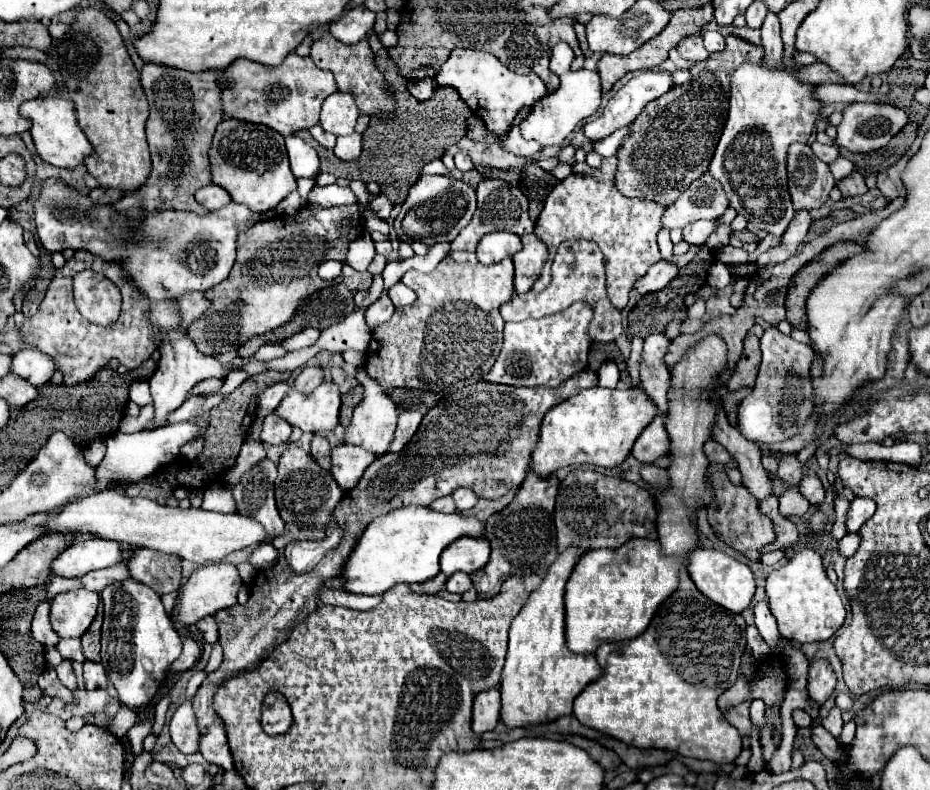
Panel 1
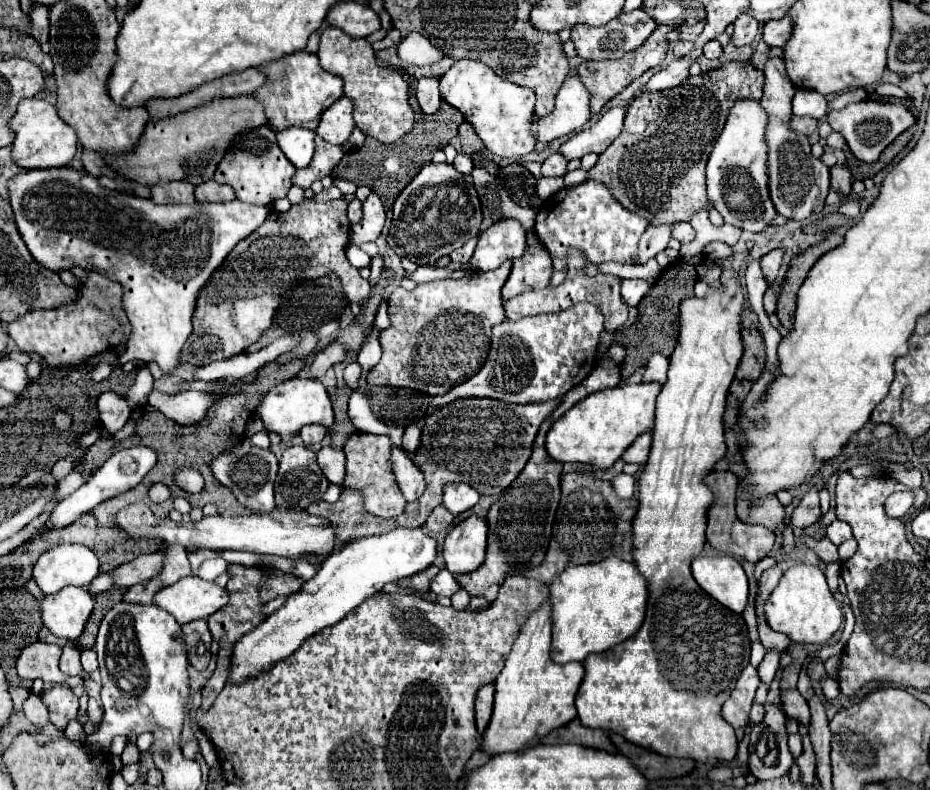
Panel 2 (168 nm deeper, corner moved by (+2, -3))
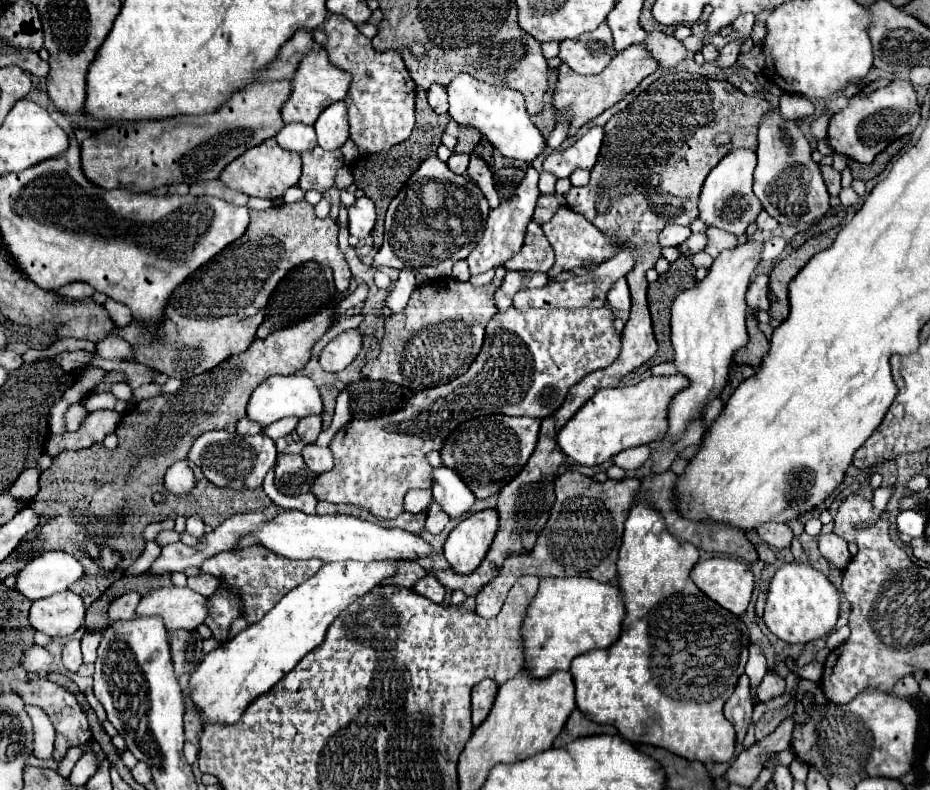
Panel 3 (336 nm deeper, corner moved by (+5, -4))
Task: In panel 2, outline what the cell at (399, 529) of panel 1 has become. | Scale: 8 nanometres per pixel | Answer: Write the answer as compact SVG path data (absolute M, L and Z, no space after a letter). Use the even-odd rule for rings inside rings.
M397 528L381 536L365 536L339 552L333 552L319 566L319 572L307 580L299 592L291 594L285 604L267 616L255 630L245 634L233 648L229 684L243 684L247 678L259 676L281 660L287 660L305 638L315 636L323 628L337 624L345 614L355 610L363 600L381 592L387 582L413 576L433 564L437 556L435 538L425 534L425 528Z

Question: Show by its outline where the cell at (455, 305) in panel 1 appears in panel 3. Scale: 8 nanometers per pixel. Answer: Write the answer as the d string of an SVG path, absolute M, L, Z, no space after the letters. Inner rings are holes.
M496 267L494 279L482 287L456 279L442 279L416 287L406 309L386 317L380 353L362 367L362 375L372 381L392 381L412 391L424 391L464 375L482 349L486 323L498 313L494 293L502 285L504 275L506 269Z

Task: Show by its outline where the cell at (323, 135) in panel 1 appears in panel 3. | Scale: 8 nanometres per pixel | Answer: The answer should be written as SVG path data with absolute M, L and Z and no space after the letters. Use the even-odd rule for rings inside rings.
M314 147L312 151L302 155L302 177L298 181L298 187L302 191L316 189L316 191L328 191L334 183L336 171L344 167L342 151L326 151L322 147Z

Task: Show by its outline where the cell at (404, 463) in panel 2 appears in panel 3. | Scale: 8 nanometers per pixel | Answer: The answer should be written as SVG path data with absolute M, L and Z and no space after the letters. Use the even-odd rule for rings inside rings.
M410 489L404 497L404 509L408 513L420 513L432 503L430 489Z

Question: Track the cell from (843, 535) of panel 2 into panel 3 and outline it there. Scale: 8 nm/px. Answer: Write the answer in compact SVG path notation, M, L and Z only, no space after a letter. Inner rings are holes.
M822 533L820 539L818 539L818 549L838 569L844 569L848 565L848 561L850 561L846 541L842 537L838 537L836 533Z

